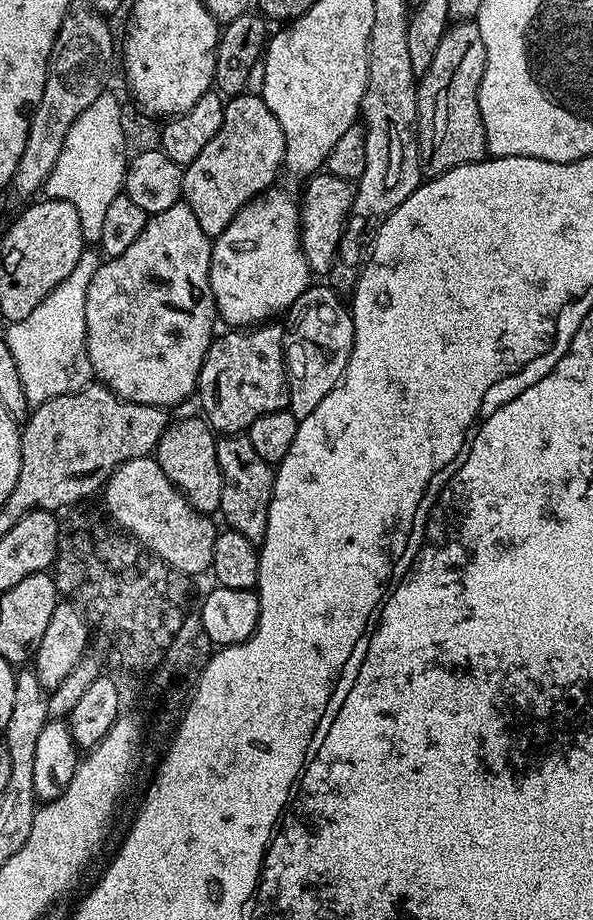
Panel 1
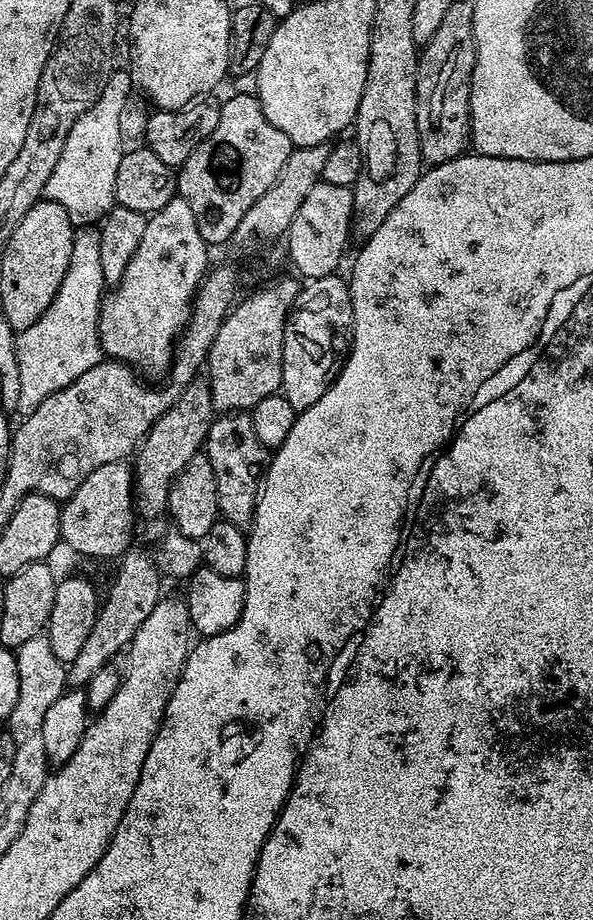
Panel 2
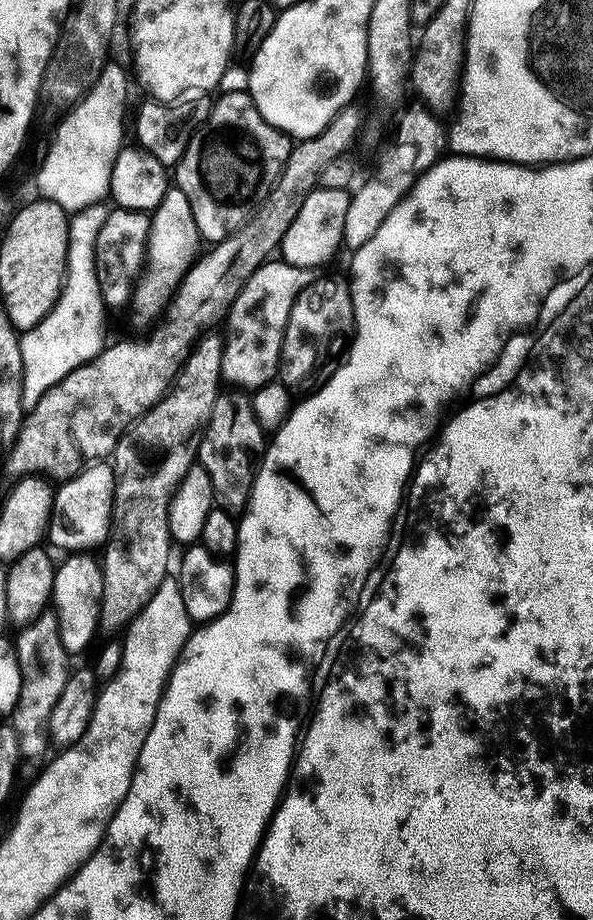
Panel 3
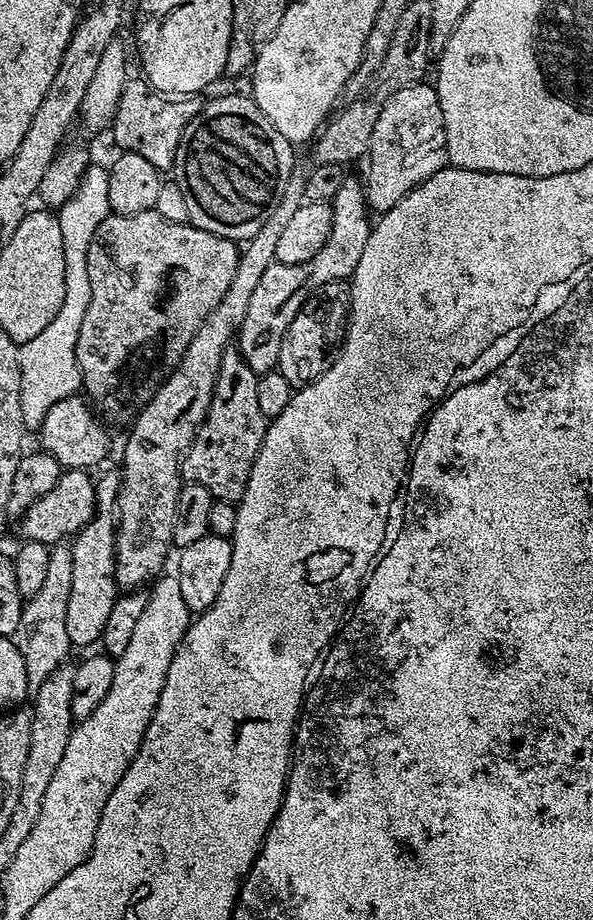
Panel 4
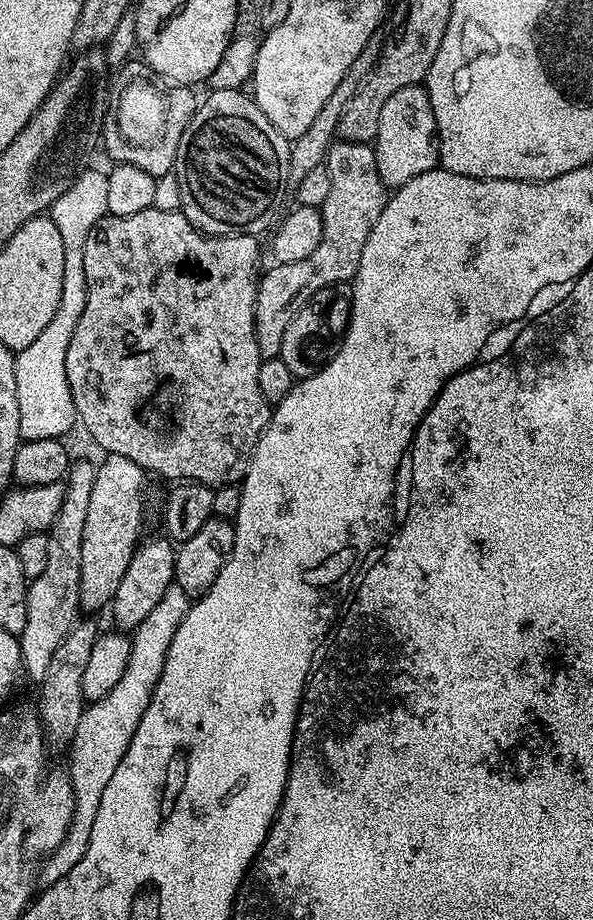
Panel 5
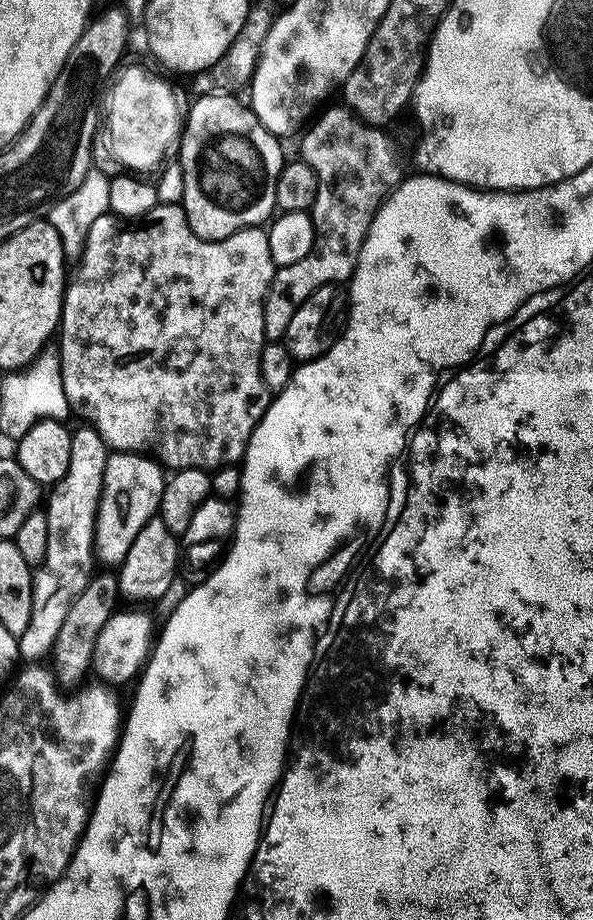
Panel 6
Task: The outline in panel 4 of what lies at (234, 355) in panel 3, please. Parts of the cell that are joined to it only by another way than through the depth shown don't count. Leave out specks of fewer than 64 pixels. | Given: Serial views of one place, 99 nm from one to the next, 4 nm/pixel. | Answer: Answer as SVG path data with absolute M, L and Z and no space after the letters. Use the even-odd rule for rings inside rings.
M346 178L338 189L338 194L330 201L332 205L332 225L330 238L326 238L326 246L314 254L306 262L297 264L272 263L262 274L254 294L250 294L250 304L246 306L246 316L238 326L238 351L250 370L258 374L271 372L278 362L278 350L282 350L282 338L286 338L286 330L290 322L304 307L312 288L312 276L324 276L328 284L335 280L347 281L354 274L358 262L362 258L362 250L366 250L366 242L370 231L370 209L364 197L364 185L359 179Z

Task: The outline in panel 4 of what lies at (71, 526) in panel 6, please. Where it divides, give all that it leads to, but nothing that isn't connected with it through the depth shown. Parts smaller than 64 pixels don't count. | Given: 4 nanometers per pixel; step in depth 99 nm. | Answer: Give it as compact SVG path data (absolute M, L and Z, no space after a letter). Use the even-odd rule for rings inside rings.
M56 546L50 551L50 566L46 566L46 579L42 582L42 587L38 589L38 594L27 597L22 618L18 622L18 630L14 637L18 650L22 654L22 662L26 662L26 678L29 689L35 690L54 674L54 670L69 659L68 651L73 651L74 645L66 634L66 602L70 598L70 578L74 575L72 569L72 554L67 547Z

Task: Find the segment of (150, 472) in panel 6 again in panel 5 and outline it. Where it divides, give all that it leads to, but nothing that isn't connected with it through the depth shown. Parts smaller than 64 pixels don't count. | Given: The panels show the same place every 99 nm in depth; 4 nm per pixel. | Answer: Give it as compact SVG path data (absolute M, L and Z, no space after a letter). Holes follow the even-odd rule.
M105 455L103 459L104 461L99 461L96 470L94 490L90 490L90 506L86 510L86 526L82 530L80 607L85 611L95 607L107 609L111 605L114 594L118 590L118 582L122 582L122 574L126 574L126 566L130 566L132 556L138 547L138 541L141 539L140 522L144 510L145 469L130 462L130 458Z

